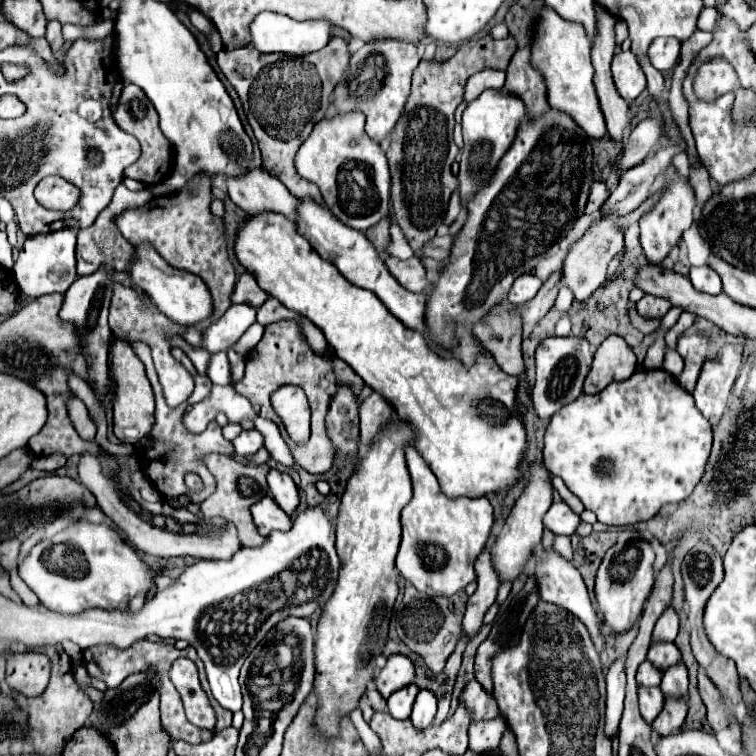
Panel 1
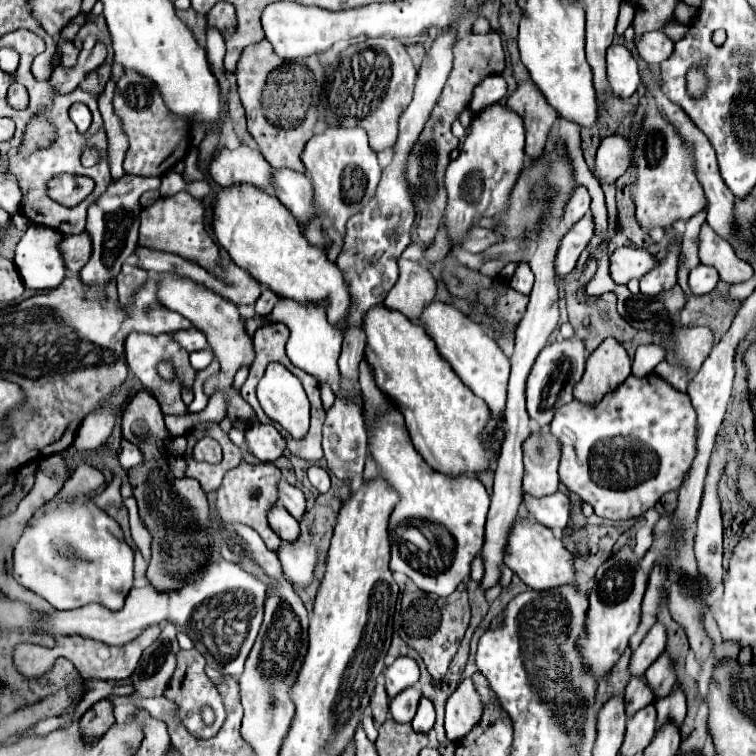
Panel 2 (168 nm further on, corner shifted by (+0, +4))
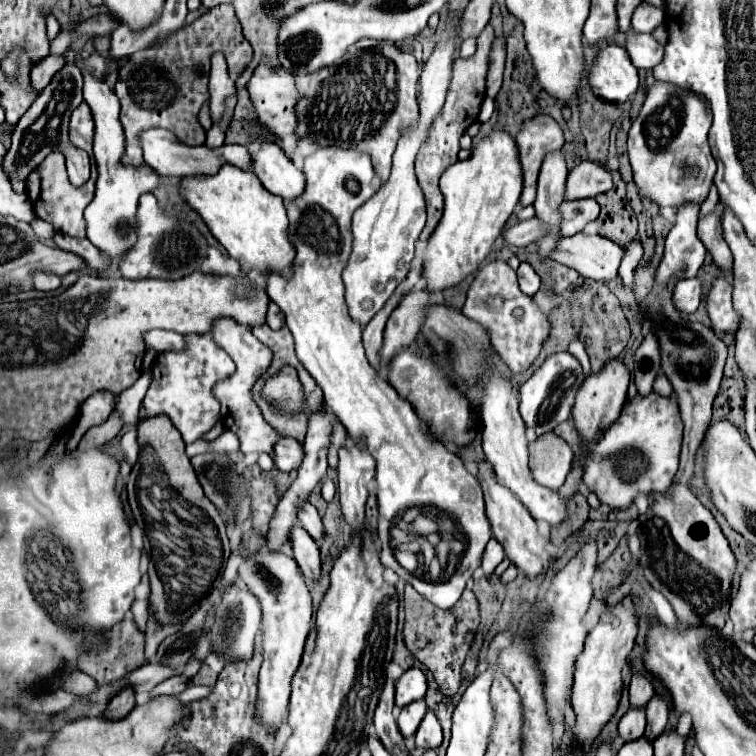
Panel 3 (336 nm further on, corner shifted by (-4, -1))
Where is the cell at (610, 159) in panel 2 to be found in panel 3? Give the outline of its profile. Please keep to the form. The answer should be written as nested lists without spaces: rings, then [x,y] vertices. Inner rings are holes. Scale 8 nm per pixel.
[[[581,161],[567,177],[567,199],[587,199],[607,193],[613,187],[611,171],[593,161]]]

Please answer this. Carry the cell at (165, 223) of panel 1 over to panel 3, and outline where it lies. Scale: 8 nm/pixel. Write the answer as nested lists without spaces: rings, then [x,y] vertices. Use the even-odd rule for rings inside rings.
[[[215,51],[211,57],[211,73],[209,73],[209,93],[211,93],[211,121],[219,123],[227,113],[227,99],[237,91],[235,81],[229,77],[227,61],[221,51]]]

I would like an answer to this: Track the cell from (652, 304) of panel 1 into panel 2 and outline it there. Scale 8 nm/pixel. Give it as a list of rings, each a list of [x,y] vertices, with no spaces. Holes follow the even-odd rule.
[[[671,242],[667,246],[667,254],[659,260],[659,266],[641,278],[641,292],[647,296],[655,296],[663,290],[673,288],[677,284],[677,262],[679,262],[679,244]]]

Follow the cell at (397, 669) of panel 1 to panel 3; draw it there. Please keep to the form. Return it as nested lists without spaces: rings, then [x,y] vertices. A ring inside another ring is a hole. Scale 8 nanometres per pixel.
[[[407,669],[395,683],[395,705],[405,707],[417,699],[423,699],[427,691],[427,679],[421,669]]]

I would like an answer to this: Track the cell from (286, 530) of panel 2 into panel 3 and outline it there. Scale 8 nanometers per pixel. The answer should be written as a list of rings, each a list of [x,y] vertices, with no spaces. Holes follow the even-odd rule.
[[[295,527],[289,535],[291,547],[293,547],[293,557],[303,571],[307,579],[317,579],[321,571],[321,561],[319,561],[319,547],[317,543],[305,533],[303,527]]]

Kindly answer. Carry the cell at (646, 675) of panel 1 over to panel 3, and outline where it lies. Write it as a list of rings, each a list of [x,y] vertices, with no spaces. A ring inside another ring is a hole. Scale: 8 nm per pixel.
[[[629,709],[621,721],[619,721],[619,735],[625,741],[633,741],[637,737],[641,737],[645,733],[645,725],[647,725],[647,717],[645,717],[645,709]]]

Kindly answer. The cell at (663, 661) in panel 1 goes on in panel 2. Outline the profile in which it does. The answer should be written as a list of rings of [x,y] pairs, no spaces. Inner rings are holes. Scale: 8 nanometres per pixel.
[[[667,654],[659,656],[649,666],[649,670],[645,672],[645,680],[647,680],[649,688],[653,688],[655,700],[669,696],[669,692],[673,690],[673,684],[675,684],[675,674],[673,674],[673,664]]]

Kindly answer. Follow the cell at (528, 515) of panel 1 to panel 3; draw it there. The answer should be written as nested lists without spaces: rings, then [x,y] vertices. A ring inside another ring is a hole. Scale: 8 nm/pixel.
[[[545,433],[537,441],[529,443],[529,469],[533,479],[547,487],[559,489],[571,471],[573,451],[555,433]]]

